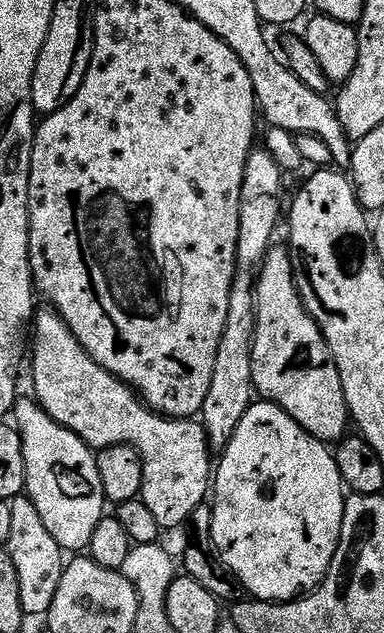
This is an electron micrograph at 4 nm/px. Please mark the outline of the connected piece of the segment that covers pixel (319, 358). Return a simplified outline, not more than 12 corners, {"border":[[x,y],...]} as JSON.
{"border":[[285,247],[255,286],[253,387],[315,439],[351,418]]}

